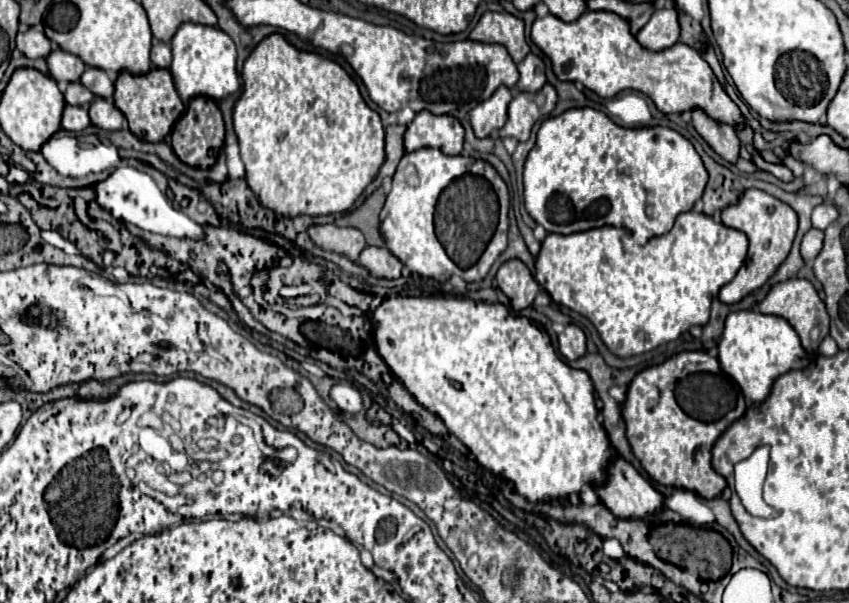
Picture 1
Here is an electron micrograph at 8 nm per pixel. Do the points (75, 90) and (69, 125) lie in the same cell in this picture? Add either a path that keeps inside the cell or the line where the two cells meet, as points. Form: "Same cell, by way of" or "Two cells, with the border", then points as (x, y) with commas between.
Two cells, with the border (67, 104), (88, 110)

